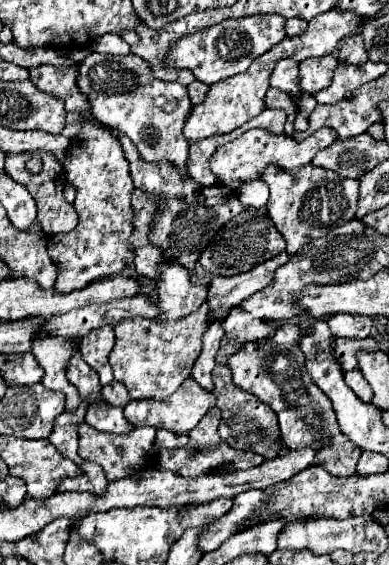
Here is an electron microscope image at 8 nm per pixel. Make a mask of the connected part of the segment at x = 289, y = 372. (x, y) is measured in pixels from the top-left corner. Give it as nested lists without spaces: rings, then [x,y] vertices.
[[[286,323],[276,329],[274,339],[266,343],[248,343],[242,347],[242,353],[232,355],[228,363],[234,383],[244,391],[254,393],[260,401],[268,403],[276,411],[282,439],[288,449],[312,447],[316,451],[312,465],[320,465],[336,477],[352,477],[356,473],[362,449],[342,435],[330,399],[310,379],[304,355],[298,351],[298,335],[298,325]]]

